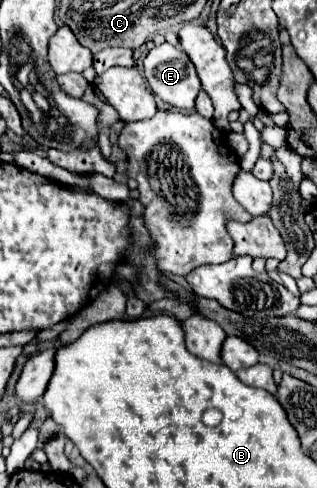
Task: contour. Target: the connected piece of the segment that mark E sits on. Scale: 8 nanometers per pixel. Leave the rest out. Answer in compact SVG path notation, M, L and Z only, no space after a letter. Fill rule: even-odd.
M170 43L152 47L144 59L144 77L146 77L152 93L158 95L162 101L166 101L178 109L194 109L194 105L196 105L194 101L202 87L200 87L200 79L196 75L192 61L180 47L174 47Z

